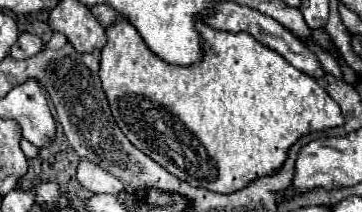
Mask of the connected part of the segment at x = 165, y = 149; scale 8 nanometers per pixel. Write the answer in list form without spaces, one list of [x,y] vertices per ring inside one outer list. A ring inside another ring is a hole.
[[[127,20],[107,28],[107,46],[101,50],[99,78],[117,126],[135,148],[179,180],[217,194],[231,194],[259,176],[277,172],[285,164],[289,148],[301,136],[343,126],[341,108],[327,96],[325,88],[315,78],[293,68],[281,54],[259,44],[251,34],[231,34],[203,22],[197,24],[197,30],[203,36],[205,60],[189,68],[157,58]]]

